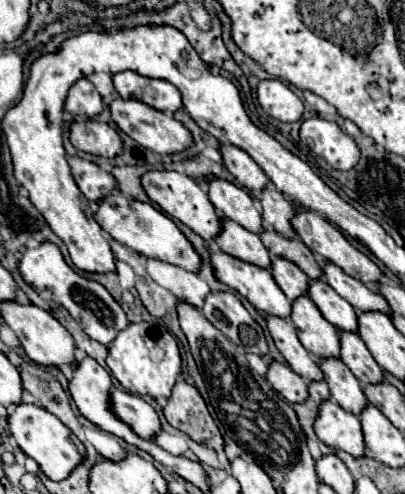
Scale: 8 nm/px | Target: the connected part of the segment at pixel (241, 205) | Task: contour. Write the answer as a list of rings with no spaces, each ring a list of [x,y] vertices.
[[[211,178],[209,180],[209,200],[219,212],[223,212],[225,218],[241,224],[249,232],[261,234],[265,230],[261,210],[257,212],[253,198],[239,186],[227,180],[221,180],[221,178]]]

